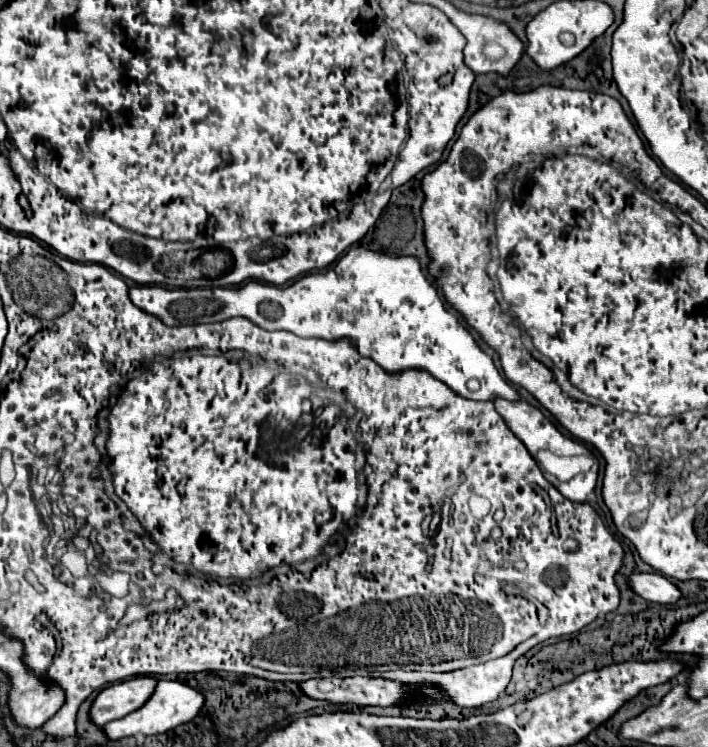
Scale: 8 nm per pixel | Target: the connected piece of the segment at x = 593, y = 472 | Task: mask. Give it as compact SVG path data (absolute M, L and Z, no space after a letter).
M598 466L590 468L590 472L586 472L586 474L582 474L582 476L574 476L570 482L560 482L560 480L556 480L556 476L548 474L546 470L542 470L542 474L544 474L544 478L546 478L562 496L566 496L568 500L572 500L572 502L586 502L588 496L590 496L590 494L594 492L594 488L596 488Z

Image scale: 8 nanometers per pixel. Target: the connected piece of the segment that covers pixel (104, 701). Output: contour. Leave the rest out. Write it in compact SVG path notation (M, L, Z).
M138 676L100 690L100 694L92 700L88 712L92 724L102 728L104 724L138 710L150 698L154 686L156 686L154 678Z

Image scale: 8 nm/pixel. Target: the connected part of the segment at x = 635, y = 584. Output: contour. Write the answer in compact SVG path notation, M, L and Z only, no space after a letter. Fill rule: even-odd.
M634 572L628 576L628 586L646 602L674 604L680 598L680 590L662 574Z

